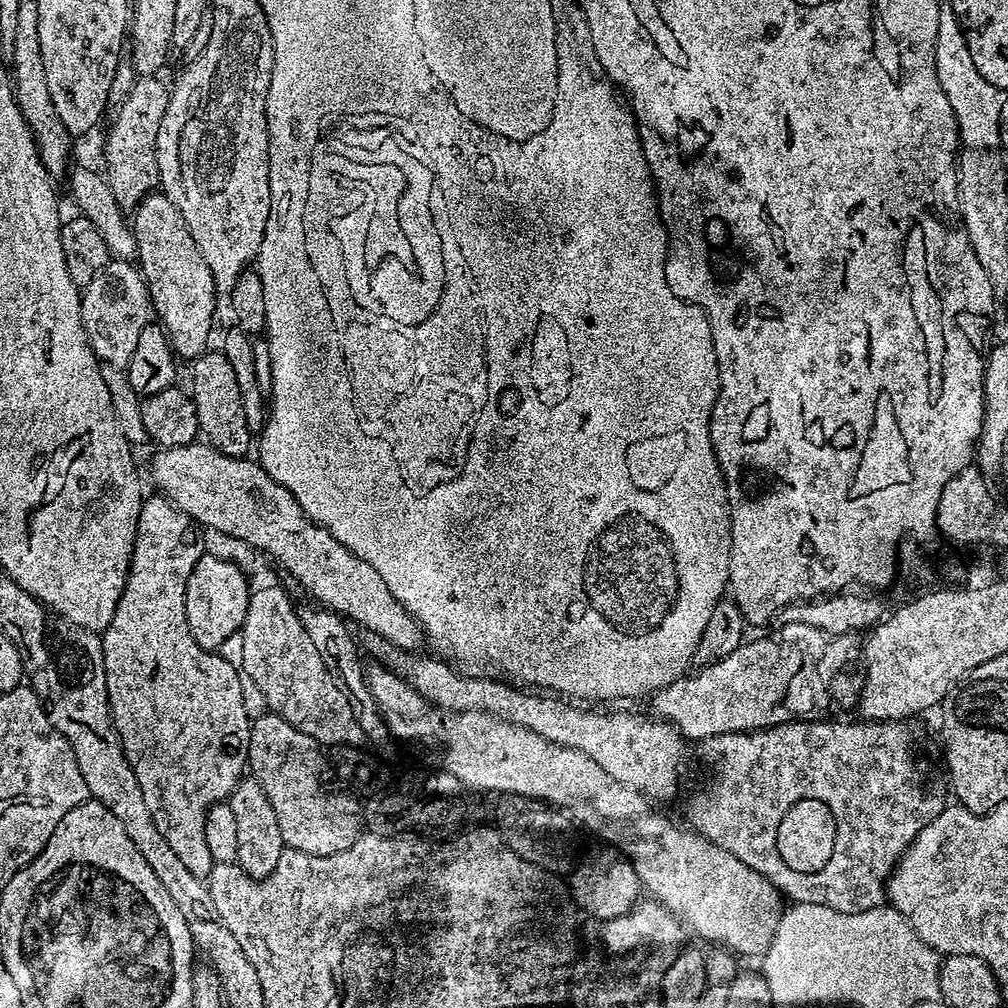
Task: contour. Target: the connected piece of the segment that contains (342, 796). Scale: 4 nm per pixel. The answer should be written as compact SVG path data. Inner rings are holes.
M263 714L251 721L248 729L248 763L247 771L251 779L258 782L274 808L278 818L278 830L282 832L285 845L311 856L329 856L338 854L350 846L362 835L362 808L355 795L347 791L328 792L326 785L320 781L320 775L326 772L326 760L315 740L290 726L280 716Z

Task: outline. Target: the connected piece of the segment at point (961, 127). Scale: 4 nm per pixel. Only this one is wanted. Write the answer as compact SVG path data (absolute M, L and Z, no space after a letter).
M946 2L941 3L938 14L938 38L934 46L934 62L938 70L938 82L942 82L942 94L950 101L954 110L956 129L960 132L960 142L964 148L986 150L1000 148L1000 119L1002 106L1006 103L1005 93L995 88L974 66L970 50L966 46L964 32L960 29L960 19Z

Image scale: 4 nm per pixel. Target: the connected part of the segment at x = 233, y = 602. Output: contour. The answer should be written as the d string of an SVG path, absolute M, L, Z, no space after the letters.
M207 554L201 556L194 566L190 578L186 584L186 618L190 622L190 634L194 634L194 642L198 642L200 648L208 652L216 652L231 636L237 635L246 622L246 610L250 587L245 569L237 567L230 562L222 562L222 558L214 558Z

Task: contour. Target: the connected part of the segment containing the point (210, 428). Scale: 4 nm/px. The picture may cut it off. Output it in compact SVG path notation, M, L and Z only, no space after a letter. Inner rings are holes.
M209 350L191 361L192 388L190 395L200 423L203 439L227 456L247 457L254 448L254 434L246 422L246 410L242 406L242 390L238 390L238 378L234 366L226 362L223 351Z

